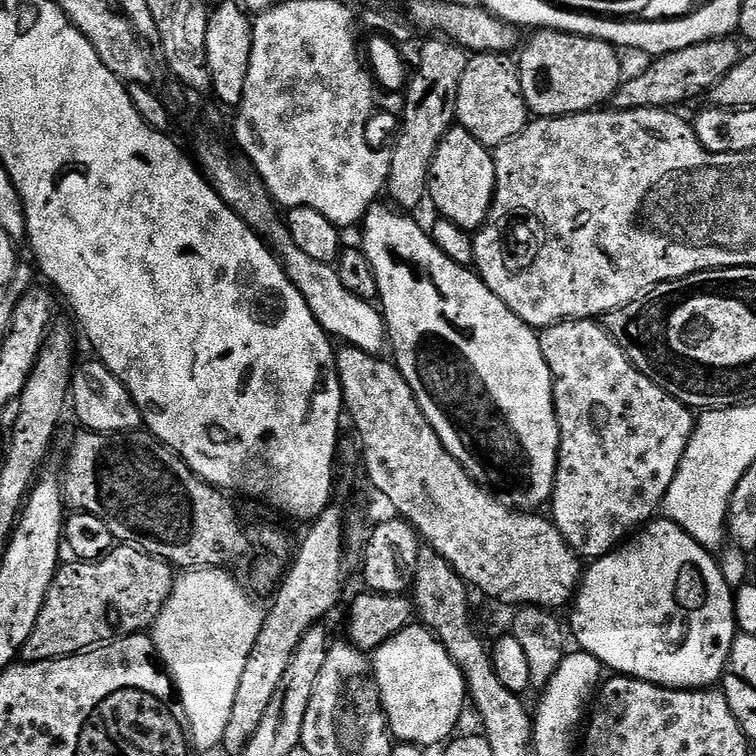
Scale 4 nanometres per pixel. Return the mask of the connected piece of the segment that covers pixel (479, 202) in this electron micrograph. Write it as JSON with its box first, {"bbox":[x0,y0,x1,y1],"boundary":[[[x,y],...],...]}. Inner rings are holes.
{"bbox":[427,126,496,230],"boundary":[[[453,126],[442,138],[428,170],[427,199],[443,219],[469,230],[479,230],[486,222],[496,189],[496,161],[474,134]]]}

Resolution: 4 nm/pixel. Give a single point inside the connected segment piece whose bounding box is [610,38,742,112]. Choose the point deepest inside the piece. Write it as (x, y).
(679, 76)

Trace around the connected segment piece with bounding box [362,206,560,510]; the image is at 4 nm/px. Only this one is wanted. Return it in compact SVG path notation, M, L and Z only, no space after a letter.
M373 206L368 209L362 221L364 228L364 244L362 250L374 270L374 278L378 282L378 290L375 295L380 299L379 307L382 309L384 323L387 325L387 339L390 341L391 355L400 373L406 378L410 390L414 390L414 398L426 414L430 426L434 426L434 434L446 446L446 450L454 457L459 464L470 474L470 478L480 487L488 489L495 494L503 503L513 510L540 510L540 507L547 505L552 499L552 487L556 481L556 463L558 462L558 450L560 449L560 427L556 417L556 406L552 403L552 375L550 366L542 354L540 337L537 329L529 324L524 324L518 314L514 314L480 279L479 275L471 267L456 264L438 246L427 231L424 232L411 220L411 215L400 210L393 210L391 207L380 208Z

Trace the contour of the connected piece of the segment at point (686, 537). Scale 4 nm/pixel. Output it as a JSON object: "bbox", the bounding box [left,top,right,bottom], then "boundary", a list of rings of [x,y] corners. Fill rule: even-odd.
{"bbox":[570,518,738,689],"boundary":[[[667,518],[653,519],[643,525],[631,538],[625,539],[623,543],[606,553],[605,556],[601,556],[599,560],[591,561],[583,569],[580,587],[577,588],[570,605],[570,613],[572,612],[571,639],[573,636],[580,643],[577,644],[579,651],[588,652],[594,658],[598,658],[605,669],[613,668],[611,671],[621,676],[632,676],[635,680],[661,684],[663,688],[711,689],[713,686],[719,685],[724,674],[724,667],[728,665],[730,650],[738,635],[738,629],[734,614],[734,588],[733,585],[726,582],[723,567],[716,559],[717,557],[713,553],[706,551],[698,542],[694,542],[694,538],[690,538],[690,534],[686,534],[686,530],[682,530],[682,526],[678,526]]]}

